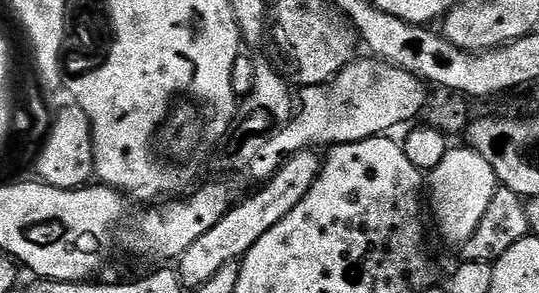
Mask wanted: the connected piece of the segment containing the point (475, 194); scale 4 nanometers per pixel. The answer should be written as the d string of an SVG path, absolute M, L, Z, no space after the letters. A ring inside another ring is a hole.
M470 148L448 149L445 160L429 174L429 210L435 213L435 226L440 236L452 242L455 248L462 247L463 242L473 236L477 224L481 224L481 216L485 216L485 208L489 208L489 200L493 200L496 189L495 173L485 156Z

